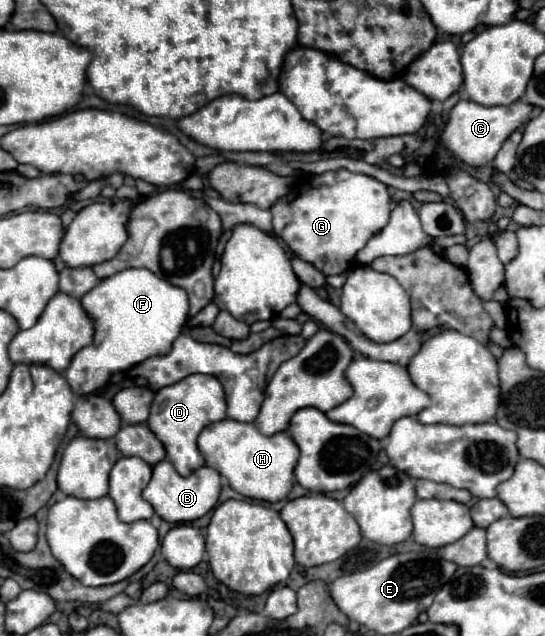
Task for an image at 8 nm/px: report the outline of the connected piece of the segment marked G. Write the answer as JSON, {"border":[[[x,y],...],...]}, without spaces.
{"border":[[[338,169],[322,175],[304,175],[270,211],[274,215],[274,233],[280,235],[300,259],[312,263],[328,277],[348,271],[354,253],[358,253],[374,233],[386,227],[392,205],[384,183],[370,175]]]}

